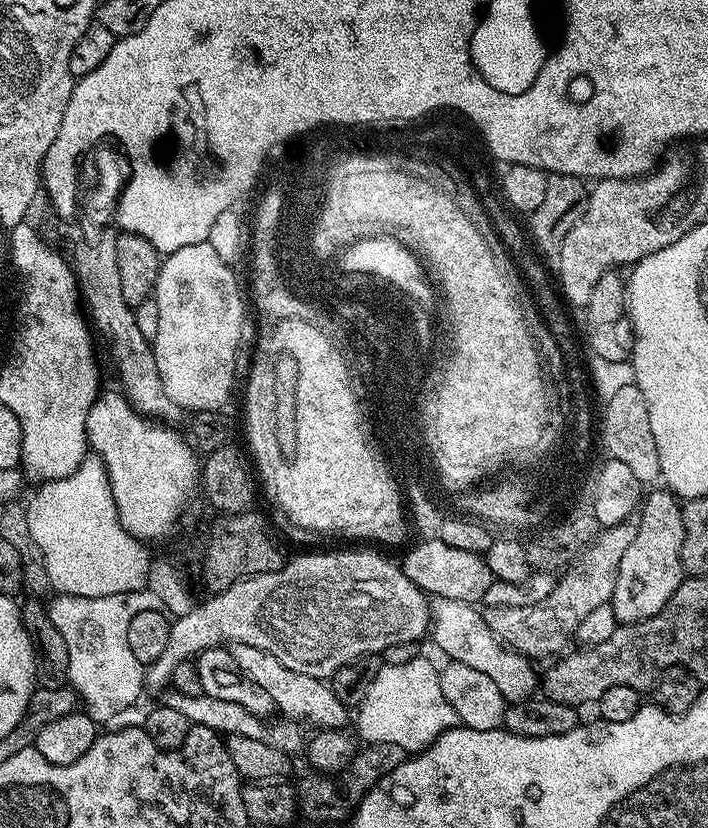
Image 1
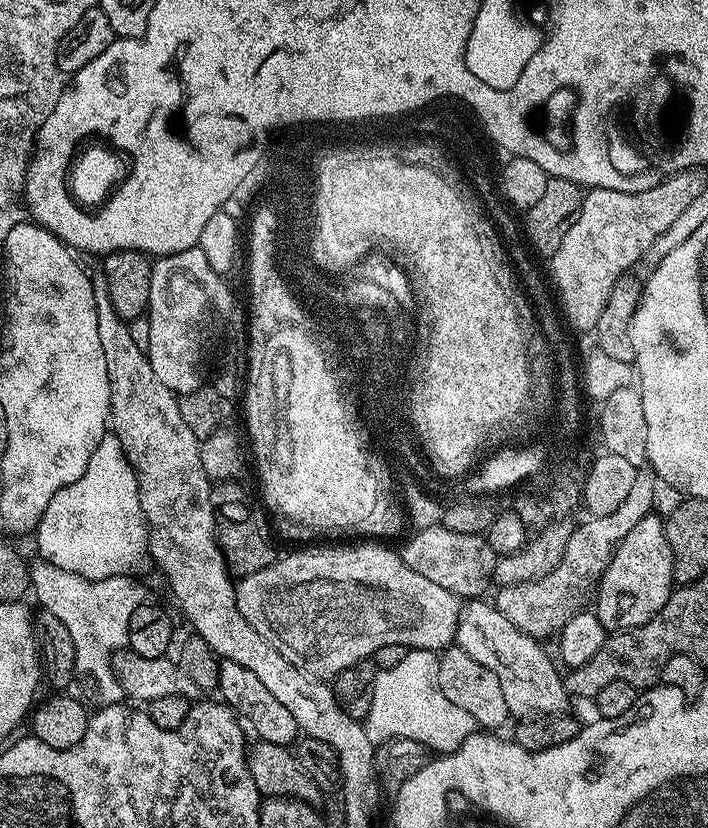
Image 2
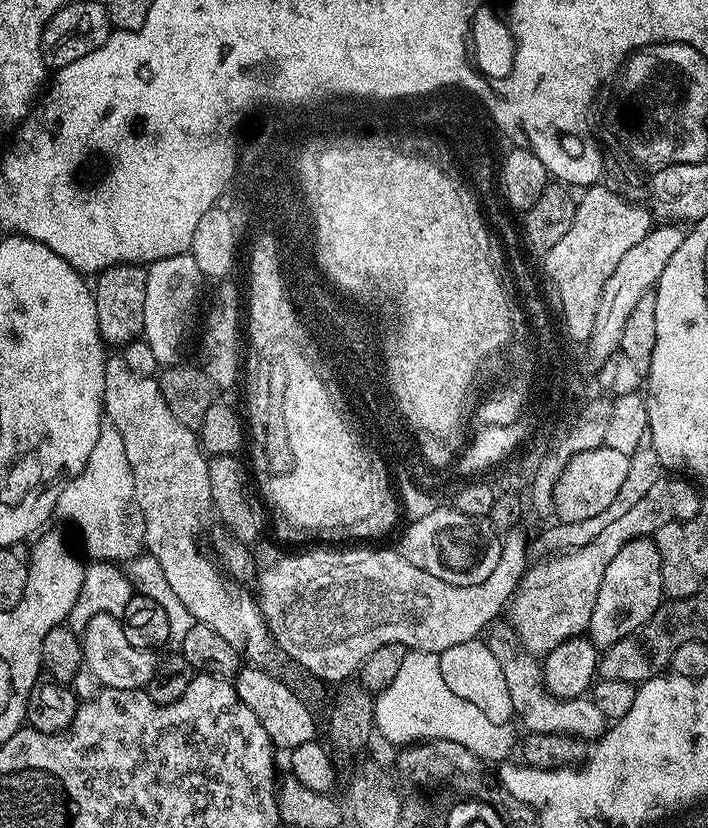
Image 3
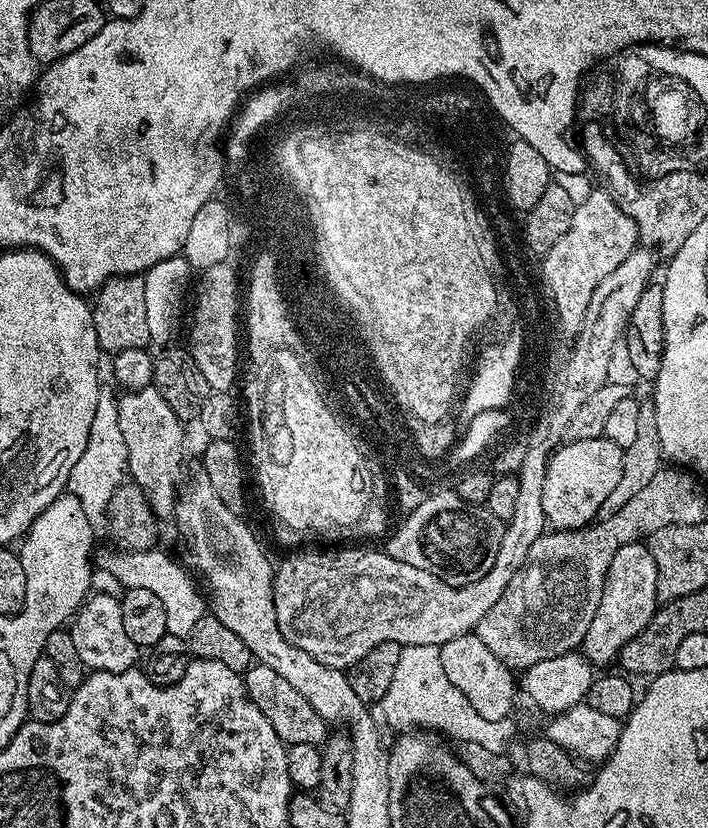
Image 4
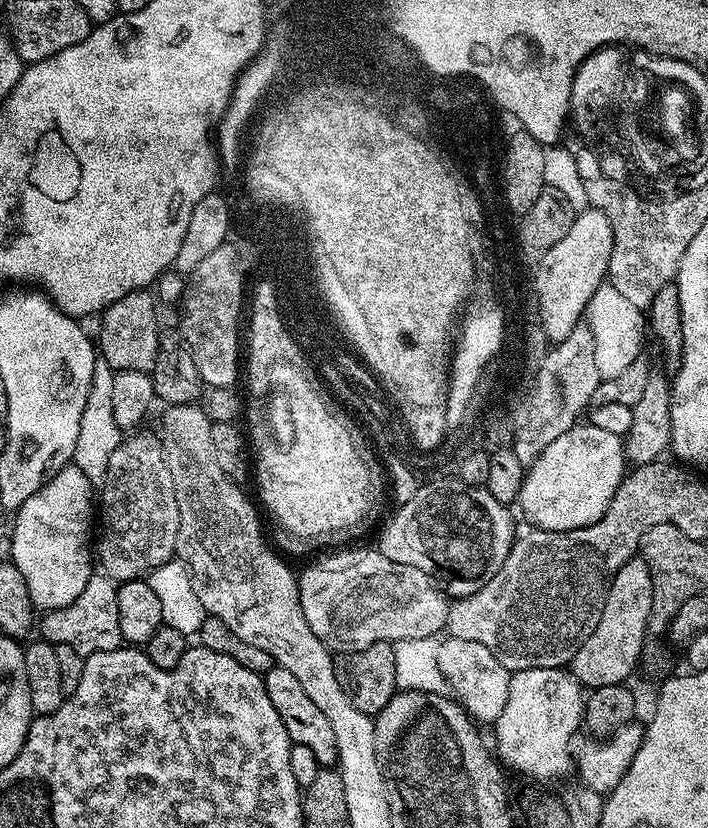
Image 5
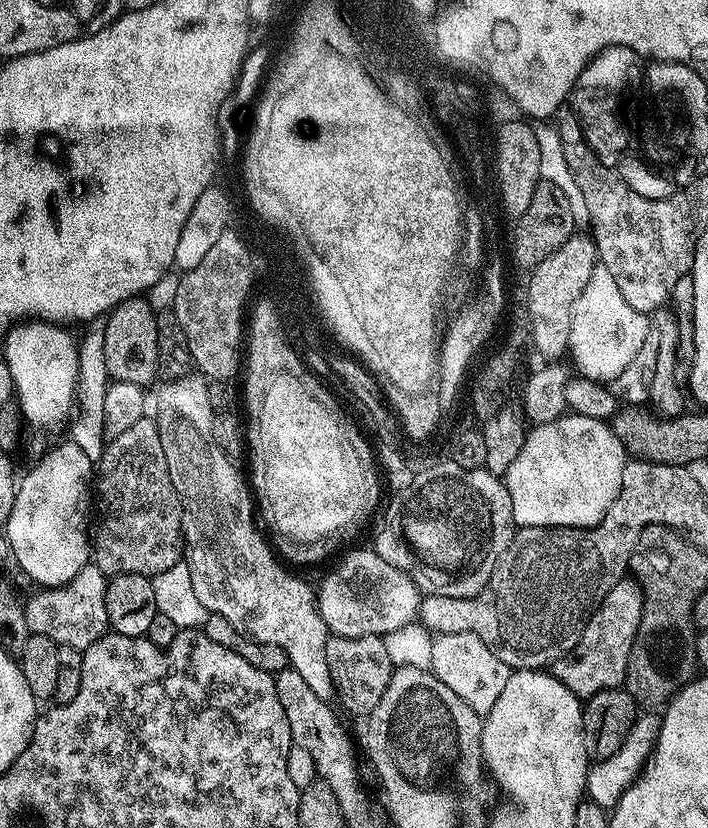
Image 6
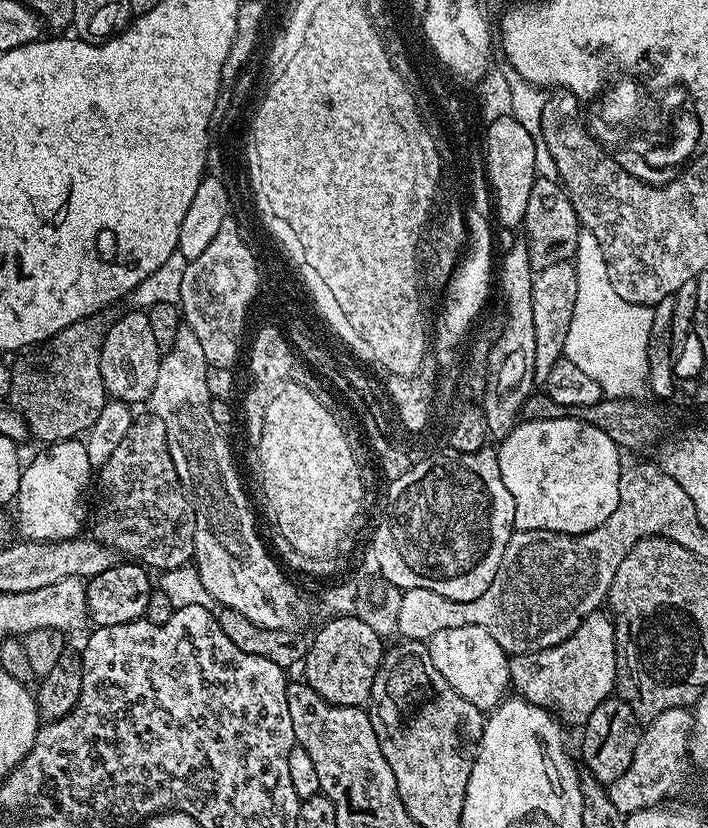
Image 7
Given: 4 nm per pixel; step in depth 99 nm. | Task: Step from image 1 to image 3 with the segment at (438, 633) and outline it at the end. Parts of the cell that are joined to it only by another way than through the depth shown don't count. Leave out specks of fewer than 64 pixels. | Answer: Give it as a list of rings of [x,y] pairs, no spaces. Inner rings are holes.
[[[496,632],[487,637],[488,649],[498,658],[502,666],[502,674],[506,678],[506,686],[510,690],[510,702],[515,719],[534,732],[565,732],[581,738],[599,737],[605,731],[604,715],[594,706],[591,698],[565,698],[551,690],[544,683],[544,670],[541,661],[533,653],[508,641],[504,632]]]

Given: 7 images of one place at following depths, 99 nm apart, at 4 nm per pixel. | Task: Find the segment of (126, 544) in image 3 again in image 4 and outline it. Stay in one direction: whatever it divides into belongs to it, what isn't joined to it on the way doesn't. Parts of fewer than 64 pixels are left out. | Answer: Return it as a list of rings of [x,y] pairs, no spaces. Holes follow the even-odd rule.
[[[102,384],[99,388],[94,422],[90,422],[90,438],[86,442],[86,450],[82,450],[82,458],[78,458],[78,466],[70,470],[67,486],[67,491],[78,498],[82,510],[86,510],[86,514],[94,522],[107,513],[111,496],[117,487],[125,483],[128,476],[126,442],[122,439],[122,429],[118,426],[118,396],[117,393],[114,394],[115,387],[110,386]]]

